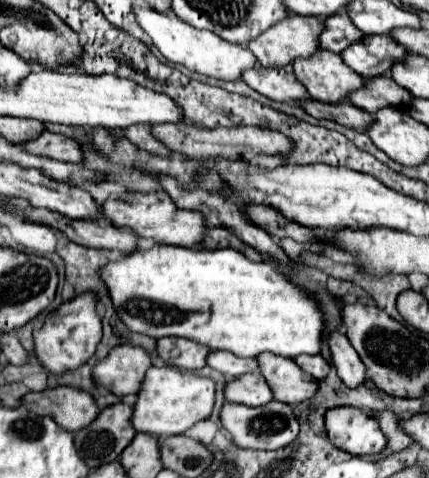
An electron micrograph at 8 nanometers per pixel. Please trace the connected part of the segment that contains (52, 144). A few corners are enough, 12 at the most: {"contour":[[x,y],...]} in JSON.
{"contour":[[57,133],[23,143],[31,155],[81,163],[77,141]]}

